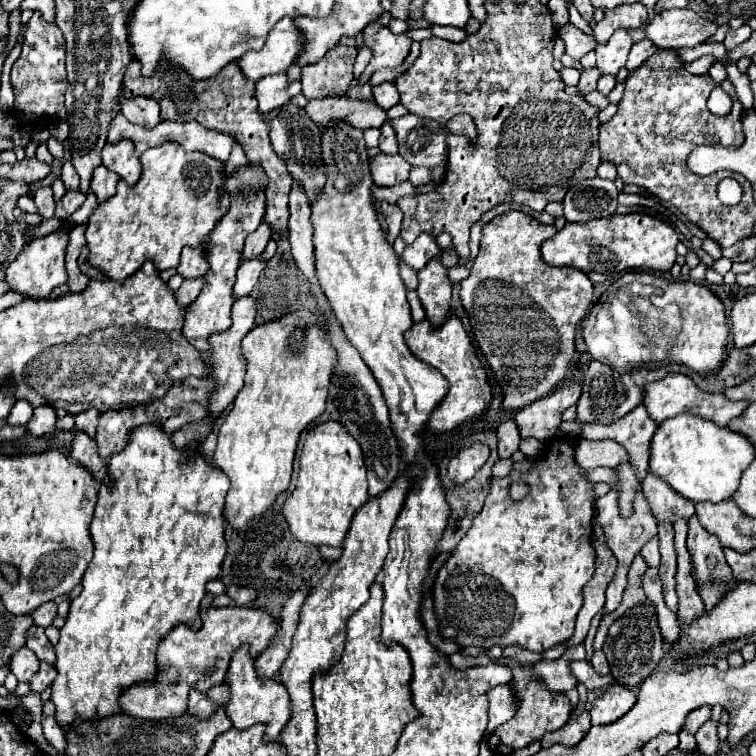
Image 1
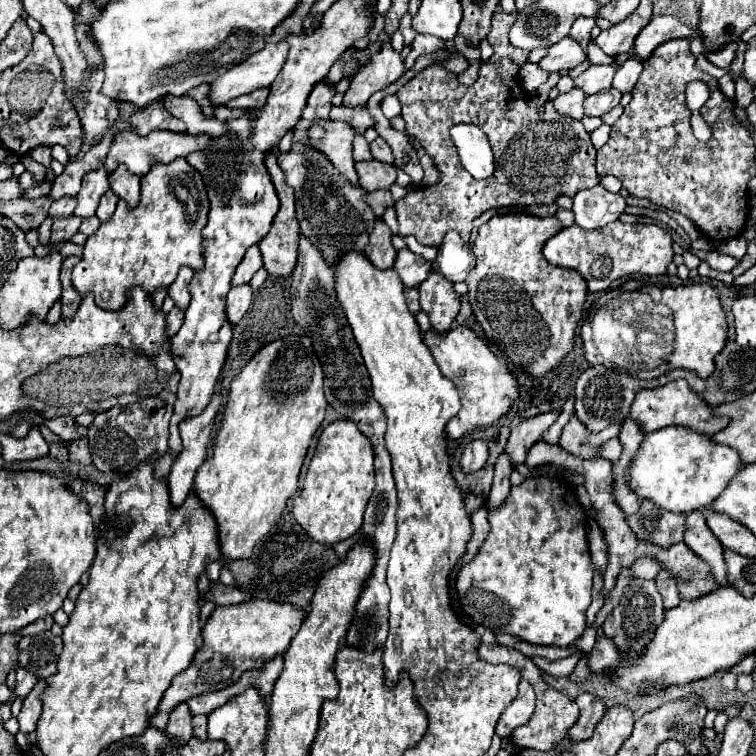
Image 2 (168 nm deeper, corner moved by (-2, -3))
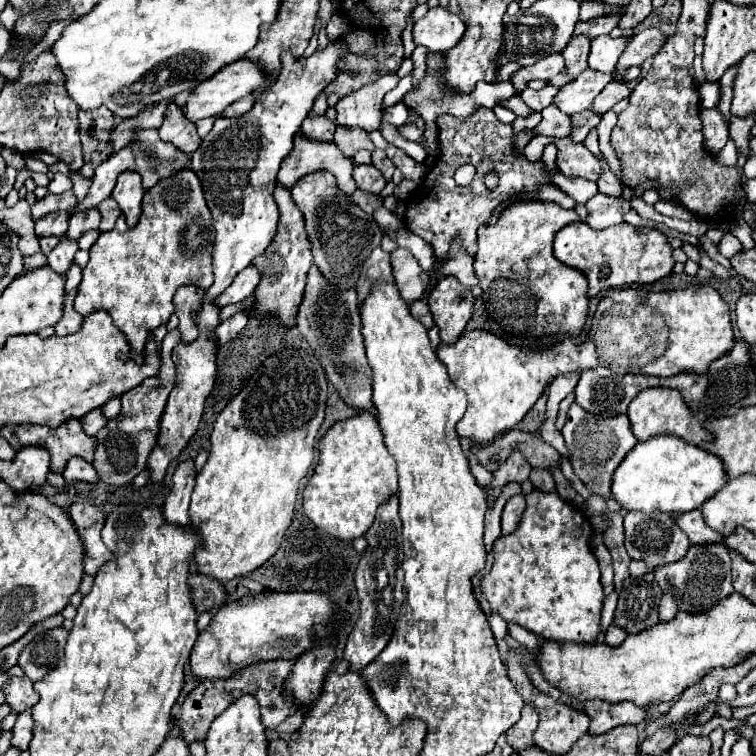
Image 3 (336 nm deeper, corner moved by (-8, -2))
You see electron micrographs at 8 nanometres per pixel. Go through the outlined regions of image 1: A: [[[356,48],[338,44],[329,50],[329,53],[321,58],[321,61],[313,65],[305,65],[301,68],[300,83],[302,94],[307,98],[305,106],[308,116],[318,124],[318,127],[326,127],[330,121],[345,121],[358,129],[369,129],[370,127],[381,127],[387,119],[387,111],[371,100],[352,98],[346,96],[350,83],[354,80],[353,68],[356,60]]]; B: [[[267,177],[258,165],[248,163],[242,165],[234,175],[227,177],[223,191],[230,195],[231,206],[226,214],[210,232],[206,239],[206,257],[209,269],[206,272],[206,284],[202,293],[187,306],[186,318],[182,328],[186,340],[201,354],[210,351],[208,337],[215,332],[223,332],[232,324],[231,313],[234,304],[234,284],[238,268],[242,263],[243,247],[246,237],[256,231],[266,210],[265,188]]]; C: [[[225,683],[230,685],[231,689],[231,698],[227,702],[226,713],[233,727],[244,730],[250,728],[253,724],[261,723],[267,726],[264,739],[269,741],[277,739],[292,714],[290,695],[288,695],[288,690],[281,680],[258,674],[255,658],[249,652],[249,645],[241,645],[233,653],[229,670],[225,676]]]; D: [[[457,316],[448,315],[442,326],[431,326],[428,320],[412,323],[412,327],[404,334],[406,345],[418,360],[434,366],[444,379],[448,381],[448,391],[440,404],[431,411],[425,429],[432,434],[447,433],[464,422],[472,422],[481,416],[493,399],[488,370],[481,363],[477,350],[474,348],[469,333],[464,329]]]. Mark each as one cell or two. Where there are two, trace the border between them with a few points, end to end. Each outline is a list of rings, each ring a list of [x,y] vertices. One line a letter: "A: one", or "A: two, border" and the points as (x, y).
A: two, border (344, 95), (317, 97), (309, 101)
B: one
C: one
D: one

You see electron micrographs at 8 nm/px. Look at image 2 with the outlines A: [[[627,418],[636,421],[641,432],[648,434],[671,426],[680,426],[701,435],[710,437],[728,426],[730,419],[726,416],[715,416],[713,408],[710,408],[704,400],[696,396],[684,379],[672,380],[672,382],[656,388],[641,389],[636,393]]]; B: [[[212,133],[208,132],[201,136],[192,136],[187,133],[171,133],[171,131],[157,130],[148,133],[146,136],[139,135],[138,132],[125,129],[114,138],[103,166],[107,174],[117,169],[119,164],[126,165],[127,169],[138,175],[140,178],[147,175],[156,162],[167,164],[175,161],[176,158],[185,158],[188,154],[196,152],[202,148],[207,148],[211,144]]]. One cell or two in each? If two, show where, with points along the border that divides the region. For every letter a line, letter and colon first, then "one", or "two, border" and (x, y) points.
A: one
B: one

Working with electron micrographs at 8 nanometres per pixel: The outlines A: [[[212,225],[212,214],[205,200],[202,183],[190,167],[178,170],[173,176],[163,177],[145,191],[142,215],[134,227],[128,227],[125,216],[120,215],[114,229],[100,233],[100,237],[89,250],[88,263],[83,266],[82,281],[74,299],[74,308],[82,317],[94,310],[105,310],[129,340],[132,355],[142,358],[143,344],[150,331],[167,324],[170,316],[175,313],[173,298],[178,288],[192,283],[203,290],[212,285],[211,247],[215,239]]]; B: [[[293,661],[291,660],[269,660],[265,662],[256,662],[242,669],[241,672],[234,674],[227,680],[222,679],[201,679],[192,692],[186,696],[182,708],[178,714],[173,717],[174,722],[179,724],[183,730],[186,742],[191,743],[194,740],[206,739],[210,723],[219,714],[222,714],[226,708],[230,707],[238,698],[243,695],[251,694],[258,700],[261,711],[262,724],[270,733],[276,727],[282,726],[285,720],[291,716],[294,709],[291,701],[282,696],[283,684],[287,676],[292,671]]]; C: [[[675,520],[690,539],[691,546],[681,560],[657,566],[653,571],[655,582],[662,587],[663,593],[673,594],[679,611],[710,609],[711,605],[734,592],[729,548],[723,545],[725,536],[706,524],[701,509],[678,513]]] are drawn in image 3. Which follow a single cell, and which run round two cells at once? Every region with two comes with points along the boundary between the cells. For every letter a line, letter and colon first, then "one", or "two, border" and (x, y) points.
A: one
B: one
C: two, border (722, 543), (706, 543), (691, 544)

